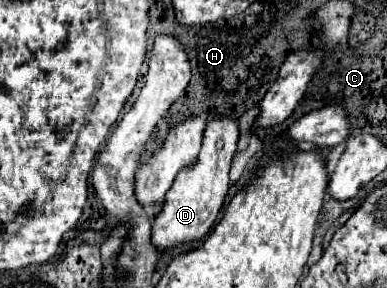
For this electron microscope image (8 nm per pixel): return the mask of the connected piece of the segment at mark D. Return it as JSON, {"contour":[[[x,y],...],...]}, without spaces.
{"contour":[[[217,117],[207,121],[203,145],[199,151],[199,161],[191,169],[183,169],[183,173],[179,173],[175,185],[167,193],[163,211],[153,221],[151,243],[159,251],[191,247],[199,239],[203,239],[205,233],[211,229],[229,189],[229,167],[237,151],[237,139],[239,139],[239,127],[233,119]]]}

